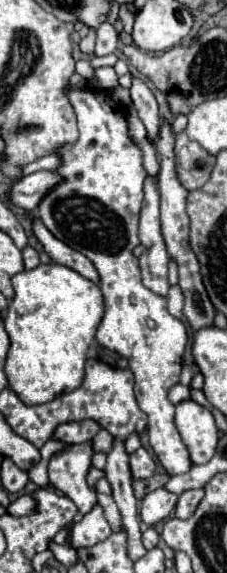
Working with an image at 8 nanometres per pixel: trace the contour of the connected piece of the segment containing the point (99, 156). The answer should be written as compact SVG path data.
M67 85L65 93L77 115L79 139L75 143L61 145L55 149L55 155L61 157L61 165L55 169L61 181L41 199L37 207L37 215L59 241L83 253L99 271L99 287L105 297L105 315L97 329L97 343L109 351L119 353L121 357L129 361L129 369L135 375L135 397L137 397L139 409L149 419L147 423L149 443L155 455L159 457L159 461L163 463L165 471L169 475L179 475L179 473L189 471L193 467L193 461L175 427L175 407L167 399L167 389L173 383L179 383L181 357L187 345L187 329L177 317L169 315L165 307L165 297L149 291L141 283L139 261L133 255L133 249L139 245L137 227L139 227L139 211L143 203L143 181L147 177L143 169L143 151L129 137L125 107L119 107L113 99L109 99L107 93L93 87L73 89L71 85Z

